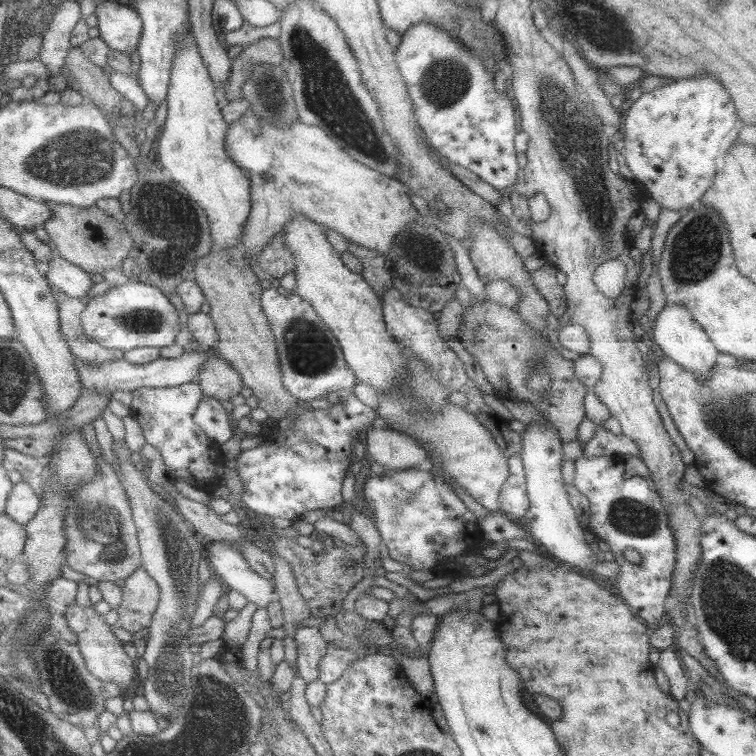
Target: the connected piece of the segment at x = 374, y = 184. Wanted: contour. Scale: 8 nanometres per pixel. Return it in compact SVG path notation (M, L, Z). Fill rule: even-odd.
M247 111L230 124L226 134L227 153L251 179L253 208L243 230L243 250L249 262L253 254L271 244L295 216L309 216L326 228L334 229L346 240L373 249L383 256L395 247L399 233L405 232L415 219L419 219L417 208L409 196L413 190L405 182L355 160L321 127L305 124L299 118L291 127L283 128Z

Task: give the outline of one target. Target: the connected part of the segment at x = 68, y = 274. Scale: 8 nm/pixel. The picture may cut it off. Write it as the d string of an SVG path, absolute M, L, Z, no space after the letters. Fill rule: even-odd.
M60 254L49 260L49 265L44 270L55 289L73 298L85 298L96 282L96 277L92 273L69 262Z

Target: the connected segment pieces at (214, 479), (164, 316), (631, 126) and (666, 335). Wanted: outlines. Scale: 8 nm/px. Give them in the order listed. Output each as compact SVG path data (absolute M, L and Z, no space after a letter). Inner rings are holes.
M196 382L169 388L143 387L134 390L132 396L132 416L141 425L146 442L160 451L169 478L206 493L223 485L220 476L227 462L223 449L195 420L195 412L204 397L204 390Z
M141 282L115 286L103 296L91 297L81 318L85 334L104 347L125 351L125 360L144 365L161 358L161 348L175 344L183 324L179 309L161 289Z
M712 75L673 80L651 92L641 93L631 102L620 129L624 133L621 153L634 175L635 184L645 188L647 196L660 207L682 213L701 205L703 194L714 180L714 160L725 146L726 134L736 122L738 118L729 92Z
M665 304L657 313L652 338L664 356L669 356L683 370L687 370L695 376L703 376L703 380L709 376L711 368L715 365L715 358L718 354L716 346L709 340L699 324L693 320L691 312L681 304Z

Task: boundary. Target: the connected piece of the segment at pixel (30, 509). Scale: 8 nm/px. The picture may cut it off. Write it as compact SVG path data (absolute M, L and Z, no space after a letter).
M22 480L14 485L14 492L7 502L6 514L26 528L37 516L42 504L42 499L34 492L31 484Z

